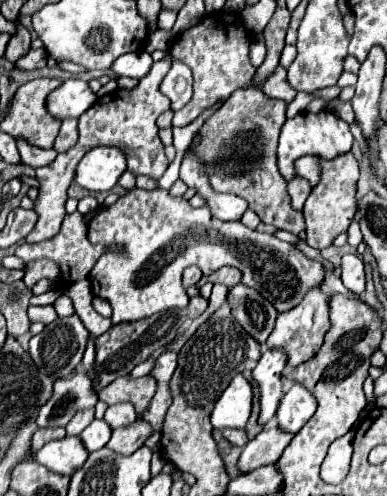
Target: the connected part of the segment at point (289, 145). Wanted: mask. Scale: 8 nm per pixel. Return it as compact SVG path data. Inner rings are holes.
M321 110L319 114L301 114L295 118L285 120L283 128L281 128L281 136L279 136L279 150L277 150L277 158L279 158L279 170L283 174L285 180L291 180L295 176L293 170L293 162L299 156L305 154L319 154L323 158L335 158L343 152L349 152L353 144L353 136L349 132L349 126L345 120L341 120L339 116L335 116L329 110Z

